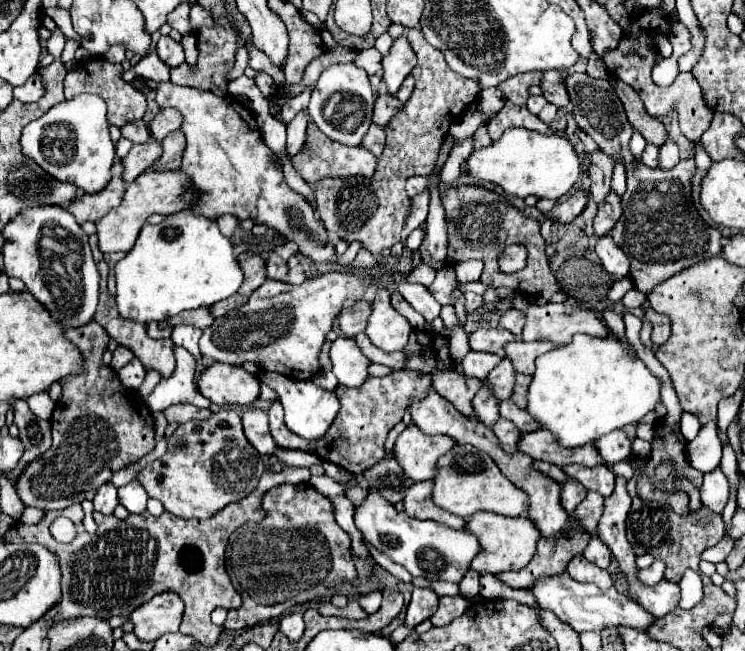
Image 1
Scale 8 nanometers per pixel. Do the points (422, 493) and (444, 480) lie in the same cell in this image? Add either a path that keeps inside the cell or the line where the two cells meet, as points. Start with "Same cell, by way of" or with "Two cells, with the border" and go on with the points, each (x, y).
Two cells, with the border (432, 481), (432, 500), (434, 501), (434, 504), (438, 506), (438, 508), (441, 508), (446, 512), (451, 512), (456, 516), (461, 516), (466, 521)

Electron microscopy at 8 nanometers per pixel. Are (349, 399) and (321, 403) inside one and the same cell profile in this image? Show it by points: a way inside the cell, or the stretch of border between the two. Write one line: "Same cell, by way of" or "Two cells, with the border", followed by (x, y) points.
Two cells, with the border (277, 399), (282, 403), (284, 422), (288, 430), (307, 441), (307, 443), (314, 443), (330, 429), (340, 411), (340, 401), (334, 392)

